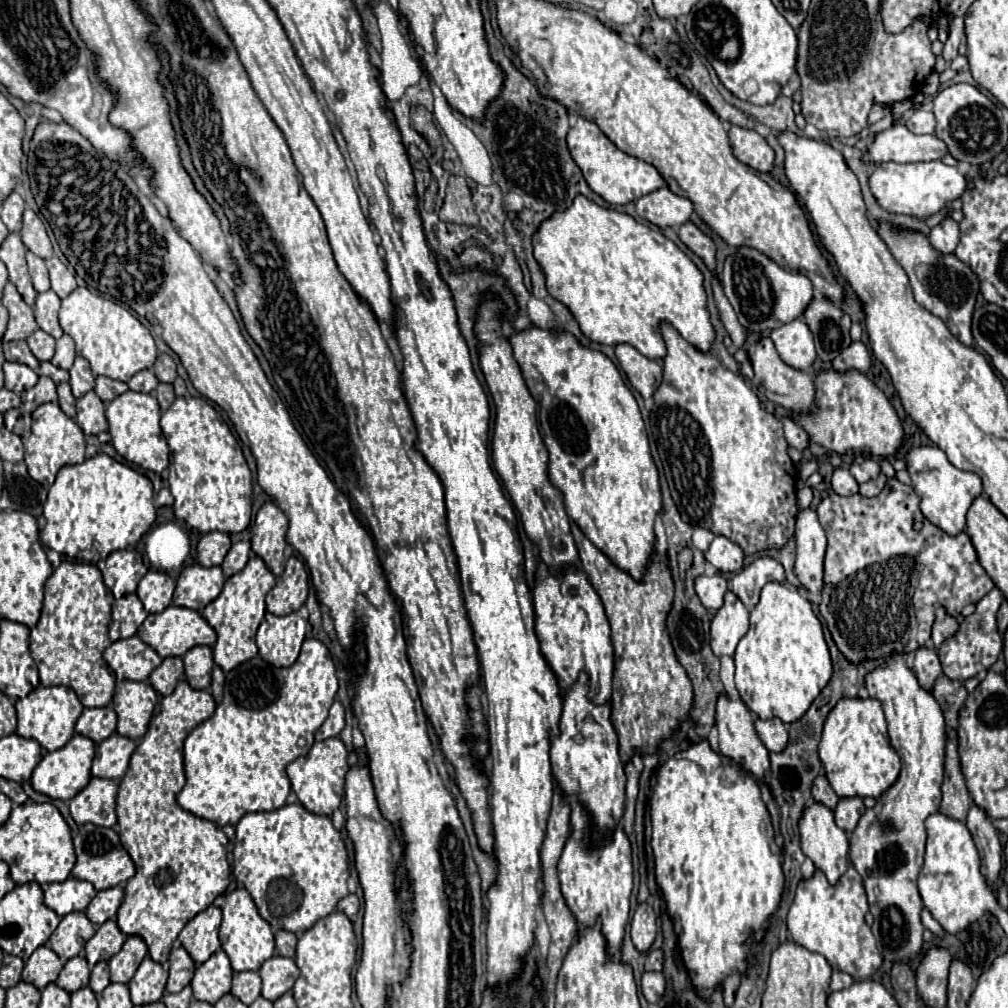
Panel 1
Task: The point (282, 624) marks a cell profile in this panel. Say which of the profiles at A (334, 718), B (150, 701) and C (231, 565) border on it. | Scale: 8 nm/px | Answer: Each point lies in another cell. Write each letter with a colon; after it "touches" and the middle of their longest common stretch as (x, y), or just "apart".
A: apart
B: apart
C: apart

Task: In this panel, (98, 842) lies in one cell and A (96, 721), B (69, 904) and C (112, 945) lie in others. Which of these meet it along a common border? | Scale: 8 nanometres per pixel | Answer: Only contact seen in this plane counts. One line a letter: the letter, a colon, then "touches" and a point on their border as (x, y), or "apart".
A: apart
B: touches (85, 881)
C: apart

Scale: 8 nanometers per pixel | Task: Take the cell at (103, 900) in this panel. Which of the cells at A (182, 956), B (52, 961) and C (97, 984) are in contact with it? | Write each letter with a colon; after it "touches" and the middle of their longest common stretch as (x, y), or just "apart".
A: apart
B: apart
C: apart

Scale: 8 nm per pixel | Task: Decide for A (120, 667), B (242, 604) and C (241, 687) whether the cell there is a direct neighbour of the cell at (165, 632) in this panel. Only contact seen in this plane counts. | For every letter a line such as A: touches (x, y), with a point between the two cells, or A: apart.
A: touches (150, 646)
B: touches (210, 627)
C: apart

